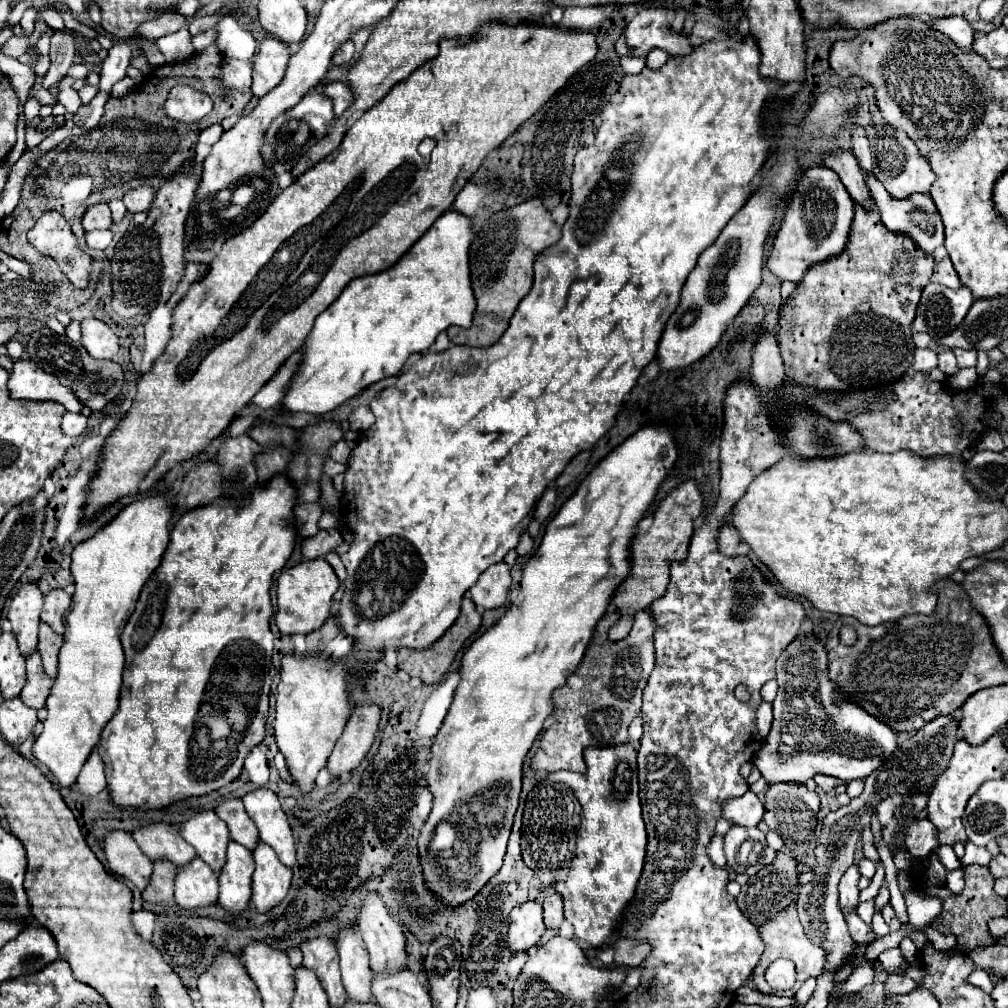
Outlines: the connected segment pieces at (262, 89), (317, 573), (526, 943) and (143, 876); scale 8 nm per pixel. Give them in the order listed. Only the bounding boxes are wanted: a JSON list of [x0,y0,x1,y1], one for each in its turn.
[[252,36,292,98],[276,560,338,634],[506,902,546,954],[104,830,154,892]]

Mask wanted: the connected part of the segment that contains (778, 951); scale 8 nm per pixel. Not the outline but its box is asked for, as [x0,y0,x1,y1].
[752,902,826,998]

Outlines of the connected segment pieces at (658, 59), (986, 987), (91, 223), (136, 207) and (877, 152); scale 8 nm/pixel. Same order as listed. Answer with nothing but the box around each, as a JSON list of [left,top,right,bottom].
[[646,48,669,70],[970,968,994,994],[82,204,112,230],[122,186,154,214],[870,124,936,198]]

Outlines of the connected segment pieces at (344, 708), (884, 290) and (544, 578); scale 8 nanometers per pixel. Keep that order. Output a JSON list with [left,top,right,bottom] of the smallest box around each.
[[274,656,352,792],[778,204,934,390],[418,424,678,908]]

